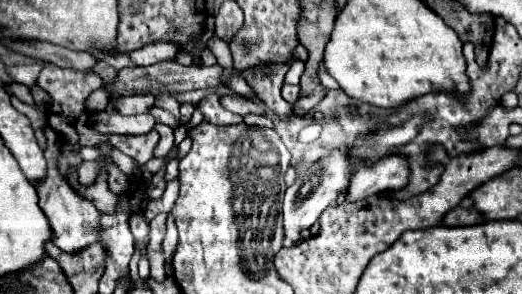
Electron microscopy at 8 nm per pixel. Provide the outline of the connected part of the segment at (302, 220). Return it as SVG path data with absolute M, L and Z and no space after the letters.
M333 151L329 157L321 159L319 163L311 165L307 171L301 171L291 187L287 187L283 197L283 247L295 247L301 241L301 233L309 231L311 225L319 219L319 215L335 205L341 191L347 189L351 177L351 161L347 159L347 153Z

